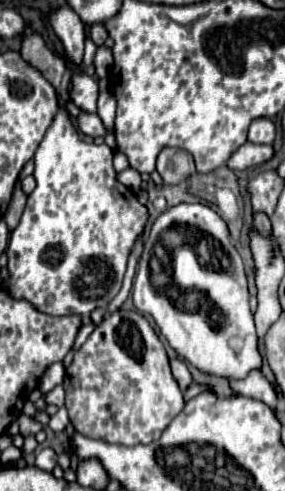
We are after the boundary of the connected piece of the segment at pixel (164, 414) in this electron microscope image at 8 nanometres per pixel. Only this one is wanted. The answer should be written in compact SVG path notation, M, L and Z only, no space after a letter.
M116 310L94 328L88 340L74 352L74 360L64 376L64 390L66 410L76 432L110 444L150 444L162 436L172 418L184 408L184 398L170 372L166 350L148 320L136 310Z

